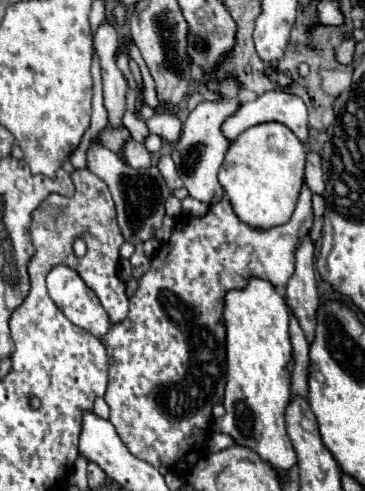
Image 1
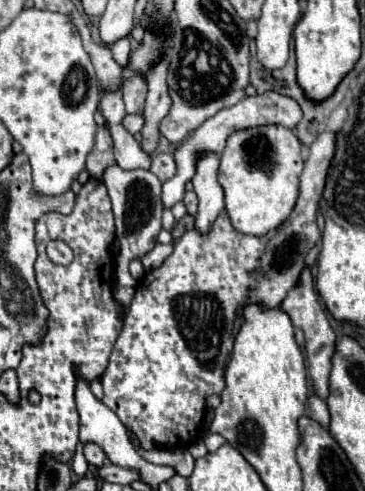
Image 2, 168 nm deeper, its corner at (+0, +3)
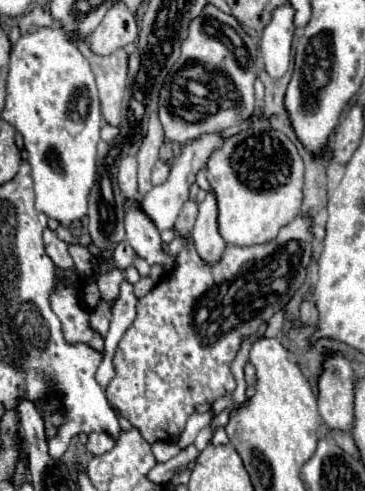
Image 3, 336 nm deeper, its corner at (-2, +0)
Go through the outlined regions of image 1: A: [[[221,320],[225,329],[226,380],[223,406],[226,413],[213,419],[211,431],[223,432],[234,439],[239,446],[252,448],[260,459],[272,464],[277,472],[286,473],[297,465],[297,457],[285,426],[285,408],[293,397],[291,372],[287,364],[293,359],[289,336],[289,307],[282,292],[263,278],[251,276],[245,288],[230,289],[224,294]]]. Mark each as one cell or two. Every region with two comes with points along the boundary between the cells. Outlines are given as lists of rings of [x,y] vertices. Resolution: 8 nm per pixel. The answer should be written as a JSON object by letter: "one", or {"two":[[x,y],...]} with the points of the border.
{"A":"one"}

